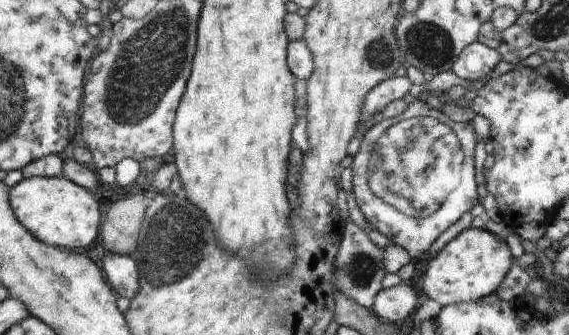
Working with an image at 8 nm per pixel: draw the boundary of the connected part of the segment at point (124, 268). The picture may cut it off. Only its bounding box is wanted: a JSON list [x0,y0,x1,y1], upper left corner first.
[101,252,139,297]

